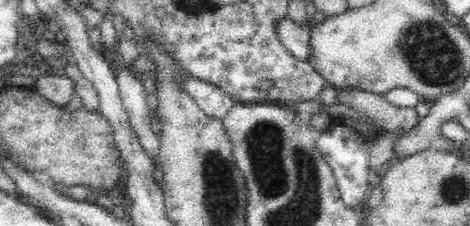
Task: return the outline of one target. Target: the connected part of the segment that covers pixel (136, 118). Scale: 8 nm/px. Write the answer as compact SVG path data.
M118 65L112 67L112 72L119 87L122 103L130 118L130 125L136 130L144 151L154 160L159 153L159 139L150 125L152 116L146 101L145 80L133 71Z

